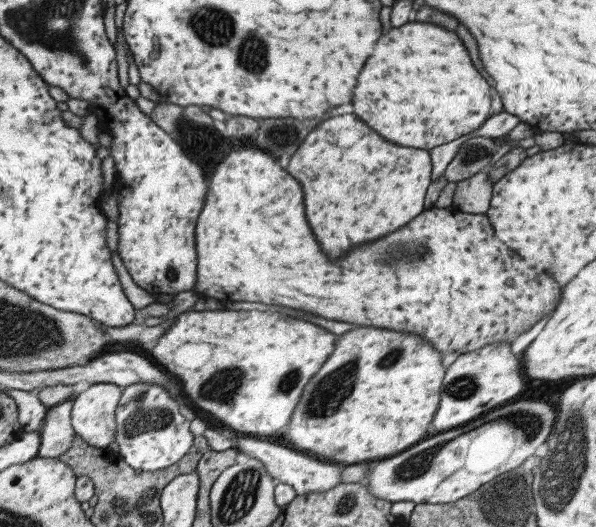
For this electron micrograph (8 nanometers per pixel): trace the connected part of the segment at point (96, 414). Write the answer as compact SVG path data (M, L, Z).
M96 383L73 397L70 416L75 434L92 447L108 449L116 441L114 411L121 394L121 386Z

